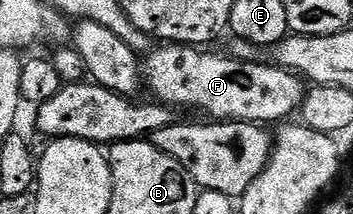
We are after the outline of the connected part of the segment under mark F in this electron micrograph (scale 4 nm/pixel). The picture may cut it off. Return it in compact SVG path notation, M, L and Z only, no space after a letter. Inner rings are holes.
M167 43L156 48L145 57L144 80L158 95L155 97L174 110L195 108L198 112L207 112L210 115L207 117L215 121L273 126L277 120L289 121L289 116L301 109L302 100L308 93L308 84L303 77L274 62L254 64L253 59L217 56L210 52L214 50L185 44Z

